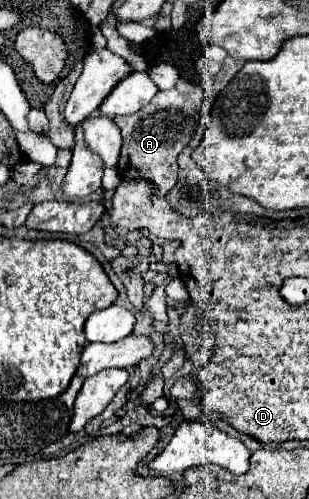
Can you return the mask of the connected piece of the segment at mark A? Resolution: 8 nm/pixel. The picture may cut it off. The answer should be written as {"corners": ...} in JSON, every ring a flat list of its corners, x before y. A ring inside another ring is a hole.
{"corners":[[179,79,169,91,159,91,149,105,133,115,115,117,113,121,121,127,123,149,119,157,121,177,149,179,157,187,157,195,165,195,177,183,177,157,189,145,201,117,205,101,205,89,199,83],[137,169,137,171,129,171]]}

